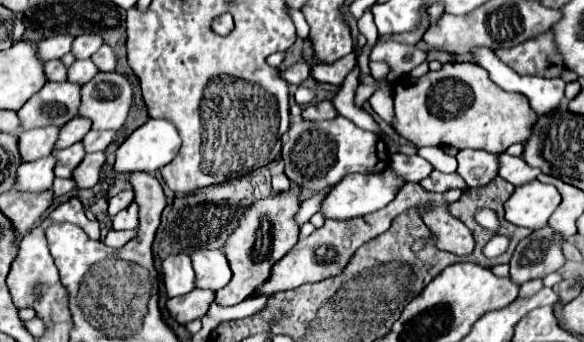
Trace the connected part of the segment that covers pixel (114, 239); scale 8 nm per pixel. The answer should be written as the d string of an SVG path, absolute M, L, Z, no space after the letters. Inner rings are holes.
M111 229L105 237L105 243L111 247L111 249L119 249L123 247L127 241L131 241L135 237L135 231L115 231Z

